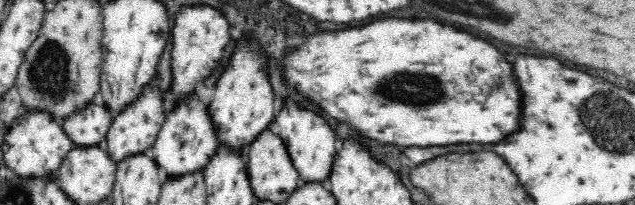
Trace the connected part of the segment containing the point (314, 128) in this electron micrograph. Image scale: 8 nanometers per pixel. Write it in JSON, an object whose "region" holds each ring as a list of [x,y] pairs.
{"region":[[[296,104],[284,106],[275,119],[280,126],[279,137],[286,145],[288,156],[294,165],[294,170],[298,173],[300,184],[318,183],[327,187],[337,155],[334,147],[336,136],[332,134],[330,126],[322,118],[318,118],[316,114],[300,110],[300,106],[296,106]]]}

